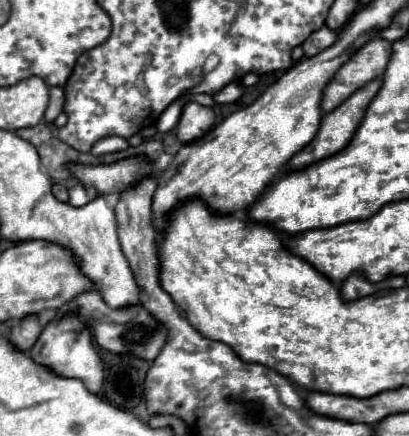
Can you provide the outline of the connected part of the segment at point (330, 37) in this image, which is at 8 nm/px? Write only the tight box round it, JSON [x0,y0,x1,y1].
[304,26,338,56]

